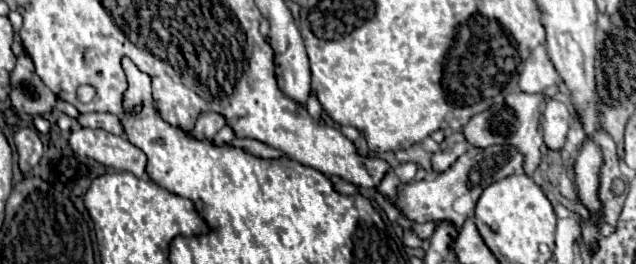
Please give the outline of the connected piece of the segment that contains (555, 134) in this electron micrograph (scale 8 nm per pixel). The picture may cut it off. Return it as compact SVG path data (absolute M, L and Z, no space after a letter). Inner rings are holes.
M548 100L544 110L544 120L542 120L544 144L552 150L560 150L564 146L570 122L572 122L572 114L568 106L558 100Z

